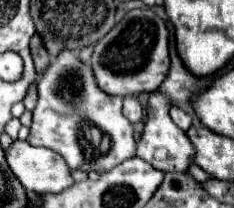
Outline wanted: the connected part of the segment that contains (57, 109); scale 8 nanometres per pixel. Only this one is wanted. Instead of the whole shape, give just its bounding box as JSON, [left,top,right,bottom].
[28,50,136,174]

